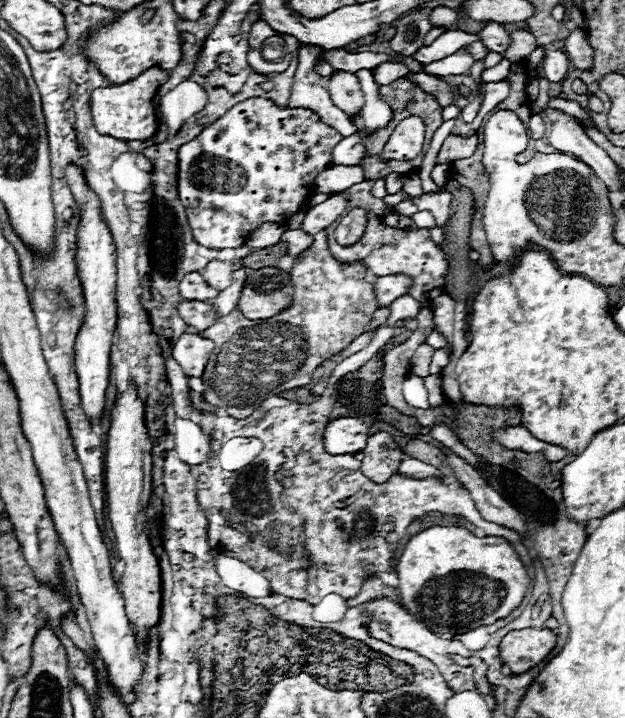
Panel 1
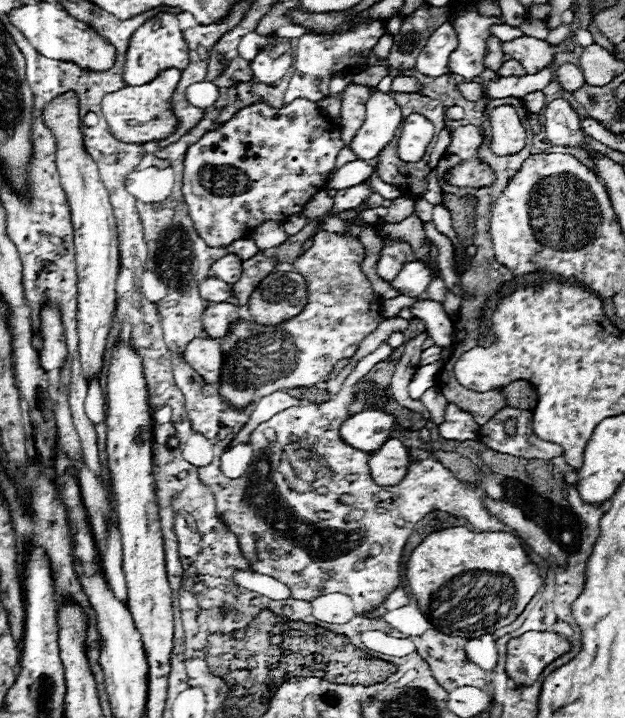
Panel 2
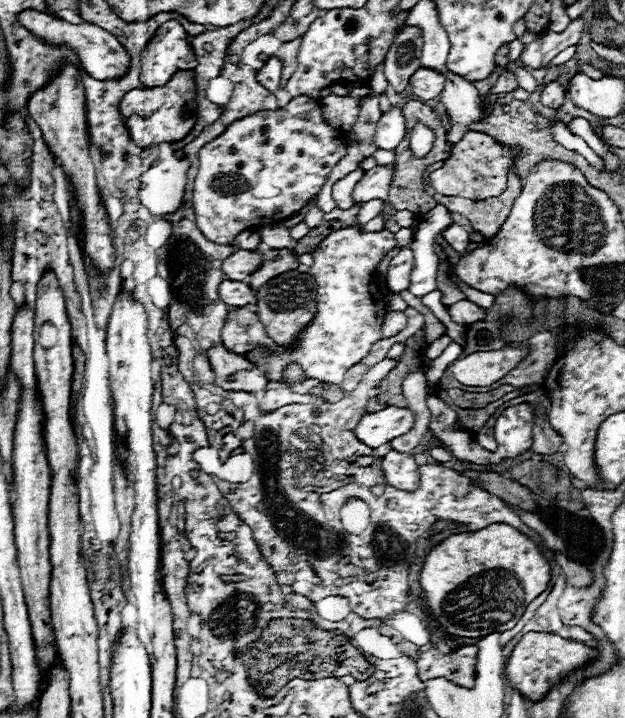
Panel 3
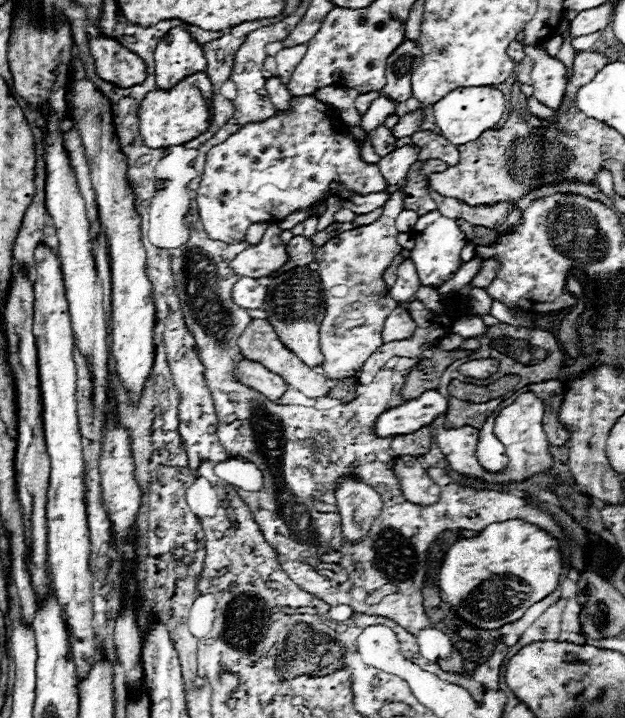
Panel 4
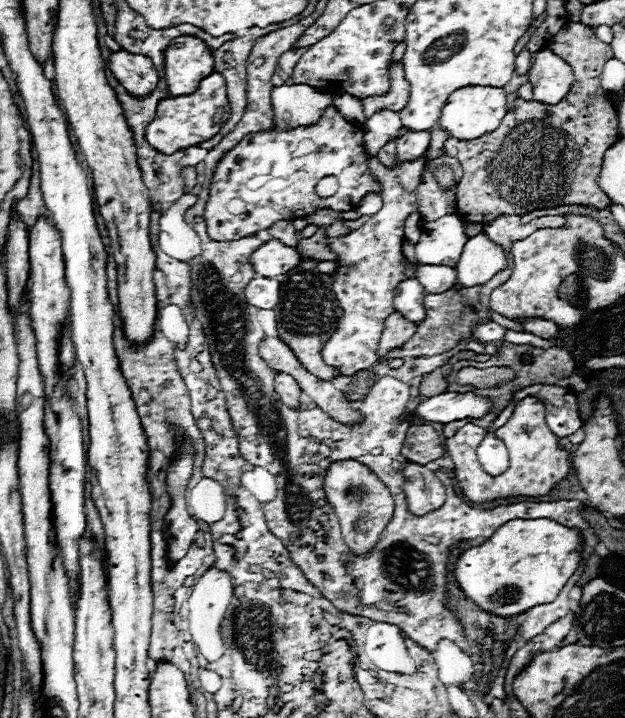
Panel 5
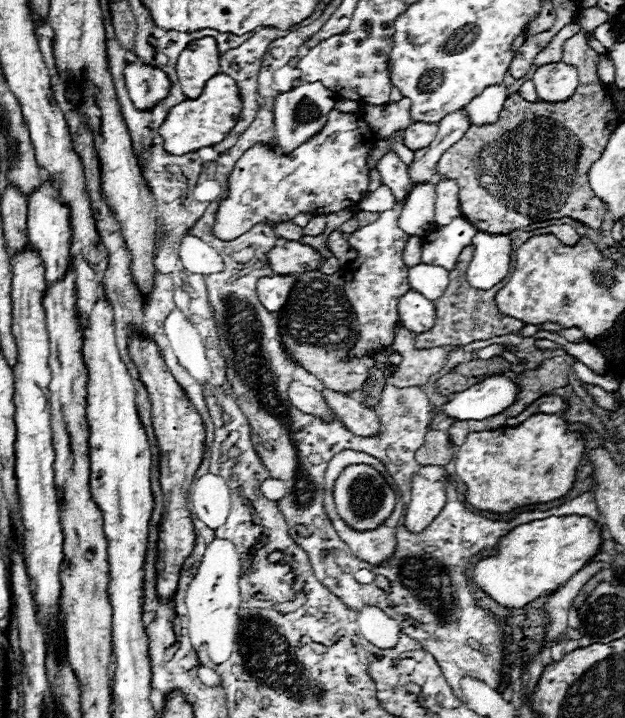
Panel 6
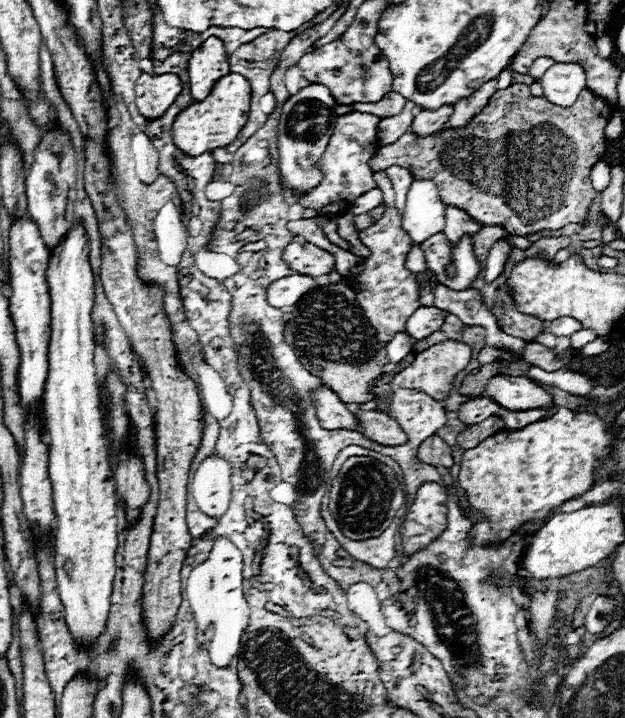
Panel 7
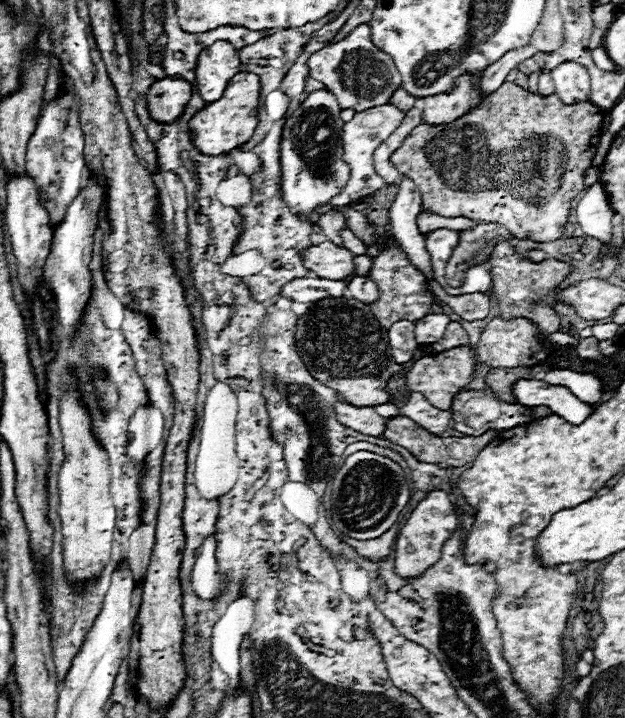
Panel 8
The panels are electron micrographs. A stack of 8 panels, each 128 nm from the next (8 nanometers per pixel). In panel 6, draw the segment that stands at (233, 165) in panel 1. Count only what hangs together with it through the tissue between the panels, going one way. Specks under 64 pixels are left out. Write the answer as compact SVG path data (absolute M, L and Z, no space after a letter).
M332 110L320 134L298 146L288 156L278 156L272 148L252 146L236 162L228 178L228 198L220 202L214 236L234 240L262 220L288 222L300 212L334 214L342 206L358 204L368 192L366 158L374 146L374 134L358 114Z

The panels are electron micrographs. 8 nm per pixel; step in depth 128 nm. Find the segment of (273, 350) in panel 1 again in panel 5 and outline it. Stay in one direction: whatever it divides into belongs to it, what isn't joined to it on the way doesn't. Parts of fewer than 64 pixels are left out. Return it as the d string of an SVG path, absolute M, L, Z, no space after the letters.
M434 128L428 152L418 160L408 160L406 164L400 164L394 170L384 168L376 156L370 158L370 172L374 172L374 180L382 184L384 206L362 228L346 236L334 238L330 242L330 248L340 254L338 258L340 268L332 274L332 280L334 280L332 290L336 292L336 298L344 310L344 316L340 318L340 326L336 334L330 338L330 342L326 342L322 356L326 364L338 368L346 376L358 370L366 370L378 360L376 350L384 330L384 322L394 312L394 306L392 306L394 288L402 280L412 276L410 266L406 264L406 258L402 254L404 222L412 212L416 212L416 190L418 190L418 184L422 182L422 174L428 160L442 156L444 152L442 148L448 138L450 136L446 130Z

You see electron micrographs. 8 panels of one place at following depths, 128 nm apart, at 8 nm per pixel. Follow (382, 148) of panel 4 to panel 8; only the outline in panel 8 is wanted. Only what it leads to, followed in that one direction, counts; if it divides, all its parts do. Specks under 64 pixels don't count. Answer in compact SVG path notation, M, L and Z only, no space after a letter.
M410 178L400 180L400 190L390 206L390 232L396 236L398 244L410 256L414 268L418 268L428 280L434 280L434 270L430 264L430 254L426 252L424 236L418 230L416 218L422 210L422 192Z

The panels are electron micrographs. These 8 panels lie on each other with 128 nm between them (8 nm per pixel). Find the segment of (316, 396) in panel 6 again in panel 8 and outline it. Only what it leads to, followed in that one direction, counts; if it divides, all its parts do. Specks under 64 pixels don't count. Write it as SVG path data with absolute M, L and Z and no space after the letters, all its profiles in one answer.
M336 402L336 414L344 426L356 432L362 432L366 436L382 436L382 432L386 430L386 422L390 420L390 418L378 416L376 410L370 406L358 408L346 402Z

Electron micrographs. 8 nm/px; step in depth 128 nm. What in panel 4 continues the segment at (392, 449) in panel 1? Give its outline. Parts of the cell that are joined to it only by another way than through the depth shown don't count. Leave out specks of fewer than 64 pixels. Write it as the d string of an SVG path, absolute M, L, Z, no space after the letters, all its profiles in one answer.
M402 456L396 458L394 474L400 480L400 488L412 504L436 504L440 500L440 488L432 482L432 478L426 474L418 458Z

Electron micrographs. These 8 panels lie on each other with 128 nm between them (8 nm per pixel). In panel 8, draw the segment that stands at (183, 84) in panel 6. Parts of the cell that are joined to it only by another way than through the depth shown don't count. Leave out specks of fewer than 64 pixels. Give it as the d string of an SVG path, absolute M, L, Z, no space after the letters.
M224 40L208 46L196 66L196 88L206 102L218 100L226 90L226 84L242 70L238 50Z

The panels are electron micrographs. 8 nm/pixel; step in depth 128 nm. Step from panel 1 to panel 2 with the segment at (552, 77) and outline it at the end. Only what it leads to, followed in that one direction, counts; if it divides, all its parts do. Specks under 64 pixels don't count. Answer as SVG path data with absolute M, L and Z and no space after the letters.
M566 62L566 64L562 64L562 66L556 66L556 68L554 68L554 74L556 74L560 86L562 86L566 92L576 92L576 90L580 90L580 88L586 84L584 74L582 74L582 70L580 70L576 64L568 64L568 62Z

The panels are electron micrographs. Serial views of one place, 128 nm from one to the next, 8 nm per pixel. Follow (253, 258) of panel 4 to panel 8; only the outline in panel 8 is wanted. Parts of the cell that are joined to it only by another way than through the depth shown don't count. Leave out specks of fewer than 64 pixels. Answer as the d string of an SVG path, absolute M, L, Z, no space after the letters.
M324 242L320 246L312 246L302 252L304 266L310 268L316 276L328 280L344 280L356 274L354 254L346 248L338 248L332 242Z

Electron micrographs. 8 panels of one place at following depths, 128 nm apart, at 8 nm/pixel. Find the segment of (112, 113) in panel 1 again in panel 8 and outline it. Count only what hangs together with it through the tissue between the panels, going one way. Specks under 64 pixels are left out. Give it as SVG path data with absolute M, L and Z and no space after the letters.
M252 72L236 74L228 88L224 90L222 98L210 102L204 110L196 112L190 120L190 130L194 136L194 146L210 156L228 154L230 150L242 146L246 140L252 138L258 126L258 106L260 106L260 78Z

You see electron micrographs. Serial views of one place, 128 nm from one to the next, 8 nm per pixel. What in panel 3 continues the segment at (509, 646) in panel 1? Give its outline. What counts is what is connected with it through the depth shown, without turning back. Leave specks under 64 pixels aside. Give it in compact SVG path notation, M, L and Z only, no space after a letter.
M528 632L518 640L518 644L512 650L512 656L506 662L506 678L520 694L524 694L524 698L538 702L564 676L586 666L594 658L598 658L598 652L582 642L564 640L558 634L548 634L548 632Z

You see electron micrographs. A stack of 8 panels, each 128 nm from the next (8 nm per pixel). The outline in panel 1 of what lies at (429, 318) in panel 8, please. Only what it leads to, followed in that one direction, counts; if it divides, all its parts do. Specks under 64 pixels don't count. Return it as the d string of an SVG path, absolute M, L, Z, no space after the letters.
M376 200L376 204L370 206L370 218L368 218L368 228L364 236L360 238L358 244L352 246L340 246L334 238L334 224L328 228L328 244L332 254L342 260L342 262L354 262L362 260L364 266L374 274L374 276L388 276L388 274L410 274L413 284L409 290L409 295L420 303L429 303L438 298L444 292L444 276L448 270L446 254L430 240L430 232L424 228L396 228L386 220L412 220L404 216L396 216L394 210L382 200Z

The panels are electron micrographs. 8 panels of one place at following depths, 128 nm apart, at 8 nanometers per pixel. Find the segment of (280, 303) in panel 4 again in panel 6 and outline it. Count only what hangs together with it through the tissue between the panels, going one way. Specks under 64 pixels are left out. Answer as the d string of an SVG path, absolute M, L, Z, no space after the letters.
M320 270L298 274L298 282L292 288L286 306L280 310L280 336L290 356L318 380L322 380L334 392L360 390L368 380L370 370L376 364L374 354L354 360L346 360L354 336L358 334L358 320L346 294L342 292L344 278L340 274L326 276Z

